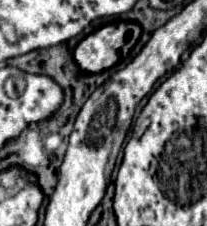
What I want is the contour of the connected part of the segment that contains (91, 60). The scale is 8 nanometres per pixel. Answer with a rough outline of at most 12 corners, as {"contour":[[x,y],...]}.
{"contour":[[113,22],[83,38],[75,62],[103,72],[119,62],[127,24]]}

